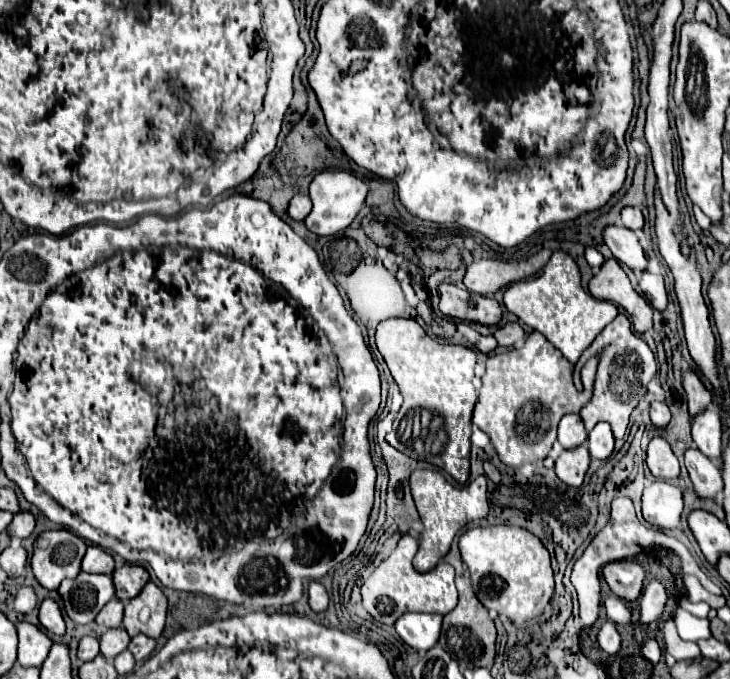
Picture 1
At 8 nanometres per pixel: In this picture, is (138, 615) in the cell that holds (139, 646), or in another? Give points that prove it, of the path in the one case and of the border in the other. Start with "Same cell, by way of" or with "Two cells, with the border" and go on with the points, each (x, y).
Two cells, with the border (131, 638), (137, 637), (138, 635), (142, 634), (157, 639)

